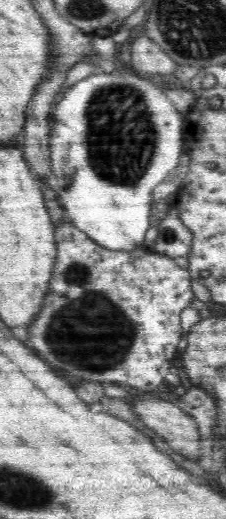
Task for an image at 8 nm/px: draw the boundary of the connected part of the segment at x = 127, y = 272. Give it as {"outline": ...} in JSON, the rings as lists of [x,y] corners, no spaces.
{"outline":[[[66,220],[60,227],[54,228],[55,242],[55,266],[51,269],[50,281],[47,282],[48,296],[44,300],[44,308],[40,312],[40,316],[36,318],[36,322],[30,326],[30,342],[32,346],[40,352],[38,356],[42,356],[48,364],[54,364],[56,370],[62,370],[70,376],[76,376],[86,383],[97,382],[103,385],[109,383],[126,384],[132,388],[138,388],[142,392],[157,392],[162,388],[169,386],[171,382],[170,367],[175,365],[178,358],[176,354],[176,346],[182,340],[182,326],[180,325],[180,312],[186,307],[190,307],[194,300],[194,292],[192,291],[192,278],[187,269],[181,268],[168,256],[164,256],[158,252],[150,251],[146,246],[141,245],[134,248],[132,252],[126,252],[120,249],[108,249],[104,245],[100,245],[97,241],[92,240],[85,232]]]}

